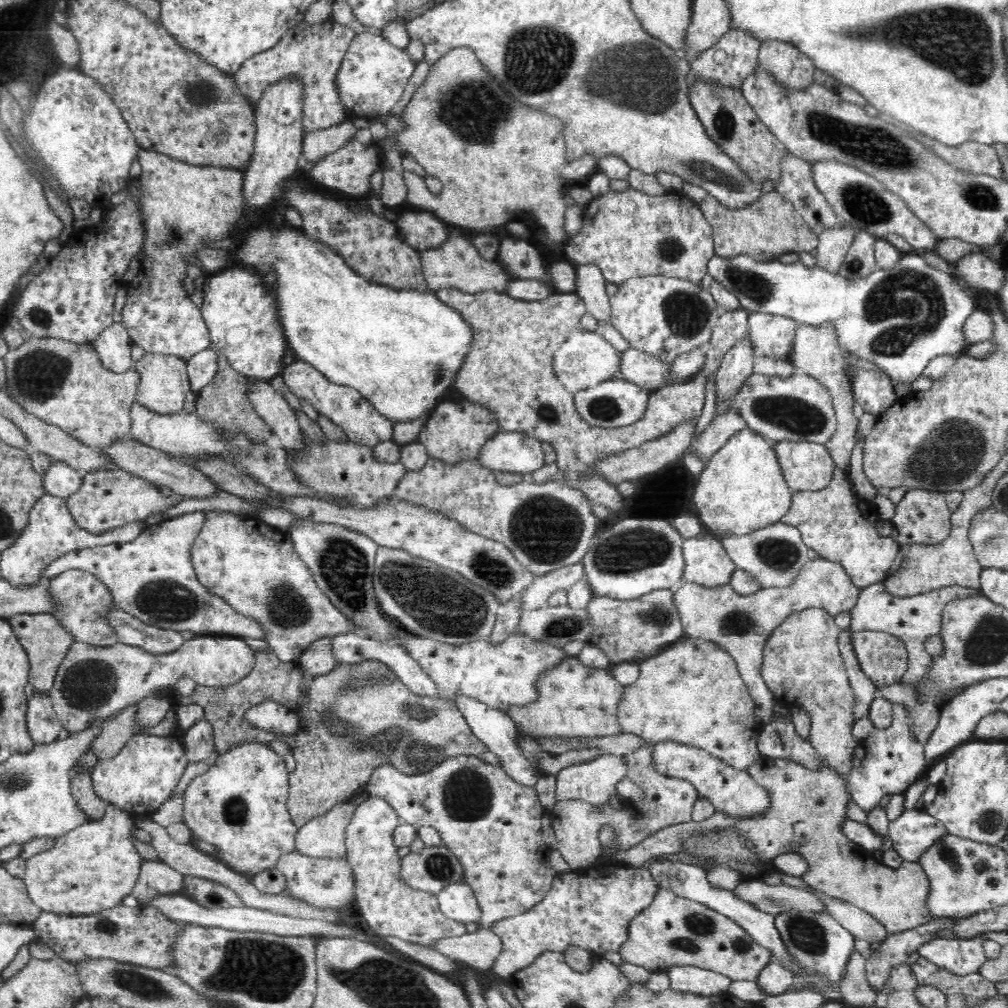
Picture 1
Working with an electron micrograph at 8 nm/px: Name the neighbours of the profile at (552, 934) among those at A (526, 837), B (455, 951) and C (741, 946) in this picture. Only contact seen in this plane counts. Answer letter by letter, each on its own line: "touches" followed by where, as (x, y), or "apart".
A: touches (528, 909)
B: touches (500, 945)
C: touches (634, 916)

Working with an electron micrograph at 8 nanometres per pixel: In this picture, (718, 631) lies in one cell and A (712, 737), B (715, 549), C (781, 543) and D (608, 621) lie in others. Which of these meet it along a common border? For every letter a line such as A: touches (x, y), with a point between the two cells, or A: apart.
A: touches (737, 670)
B: touches (703, 585)
C: touches (790, 583)
D: touches (677, 613)

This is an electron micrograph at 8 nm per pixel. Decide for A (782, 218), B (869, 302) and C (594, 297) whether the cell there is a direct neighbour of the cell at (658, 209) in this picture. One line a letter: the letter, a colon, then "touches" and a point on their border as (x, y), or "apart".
A: touches (709, 226)
B: touches (707, 263)
C: touches (596, 266)

